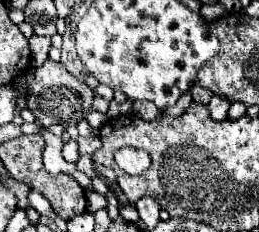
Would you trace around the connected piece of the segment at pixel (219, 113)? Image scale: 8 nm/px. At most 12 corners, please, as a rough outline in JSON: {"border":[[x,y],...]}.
{"border":[[222,98],[208,102],[210,116],[214,120],[224,120],[230,102]]}

